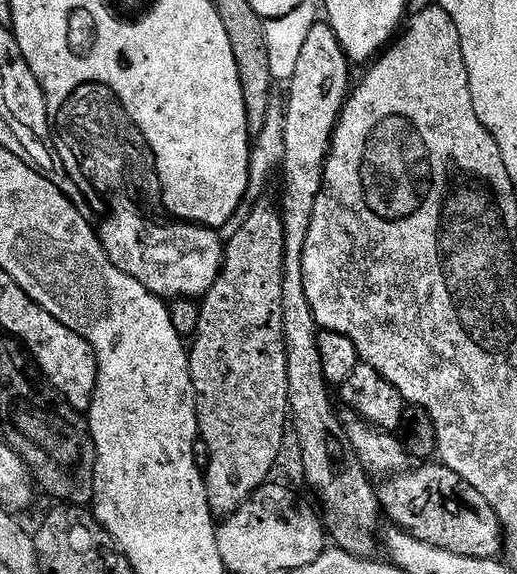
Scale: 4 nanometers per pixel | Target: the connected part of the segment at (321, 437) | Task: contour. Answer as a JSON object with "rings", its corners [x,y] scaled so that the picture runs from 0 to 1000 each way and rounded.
{"rings":[[[631,37],[609,40],[605,51],[598,54],[588,82],[580,87],[580,98],[573,108],[573,125],[567,127],[567,134],[555,146],[559,172],[553,172],[549,185],[551,267],[540,293],[540,312],[544,308],[544,357],[540,355],[540,368],[547,380],[547,406],[551,409],[544,524],[545,591],[551,594],[553,629],[557,631],[557,718],[567,751],[571,744],[578,761],[578,793],[586,798],[586,828],[594,833],[596,845],[609,854],[611,866],[625,875],[627,892],[623,890],[623,895],[644,927],[646,944],[650,939],[656,944],[650,948],[662,958],[702,970],[712,965],[710,958],[725,946],[725,915],[733,904],[737,906],[733,864],[727,850],[723,847],[718,850],[720,836],[698,810],[698,803],[691,803],[691,796],[671,767],[662,732],[654,721],[648,725],[648,716],[640,711],[640,699],[632,692],[636,674],[621,643],[619,617],[611,608],[611,587],[617,571],[605,552],[605,542],[598,537],[596,517],[590,514],[588,476],[582,470],[582,448],[588,446],[590,413],[596,411],[605,357],[611,355],[611,343],[617,341],[625,322],[625,287],[631,284],[632,265],[640,253],[640,230],[648,226],[648,214],[656,209],[656,195],[662,193],[675,164],[671,143],[677,141],[679,131],[671,125],[671,117],[675,118],[673,99],[660,85],[640,42]]]}

